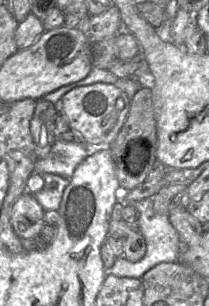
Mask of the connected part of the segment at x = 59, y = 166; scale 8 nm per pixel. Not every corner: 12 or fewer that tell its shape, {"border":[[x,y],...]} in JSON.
{"border":[[56,140],[36,174],[70,179],[91,153],[88,144]]}

